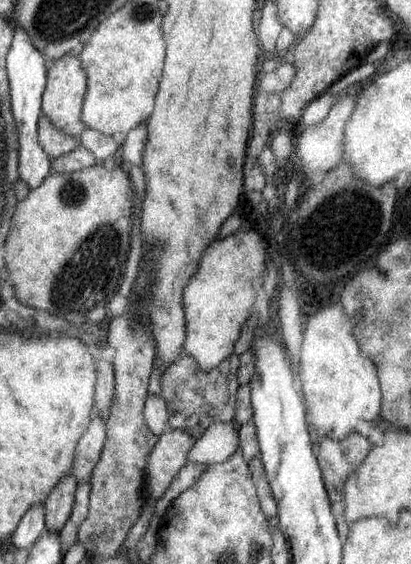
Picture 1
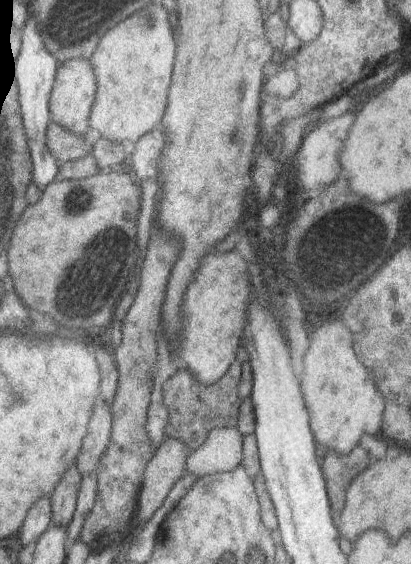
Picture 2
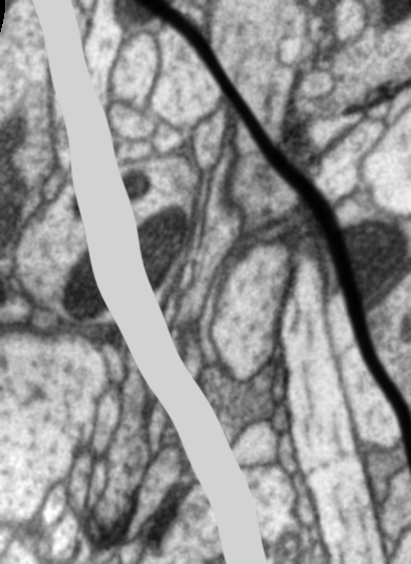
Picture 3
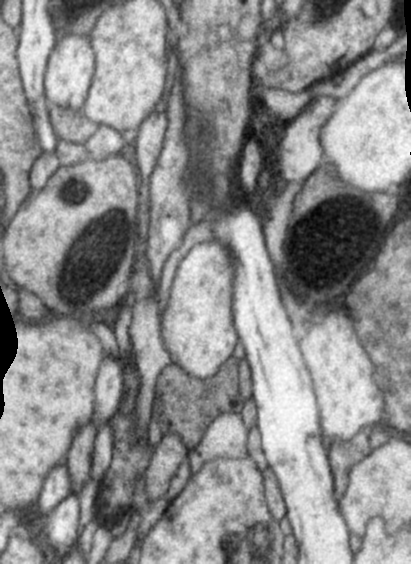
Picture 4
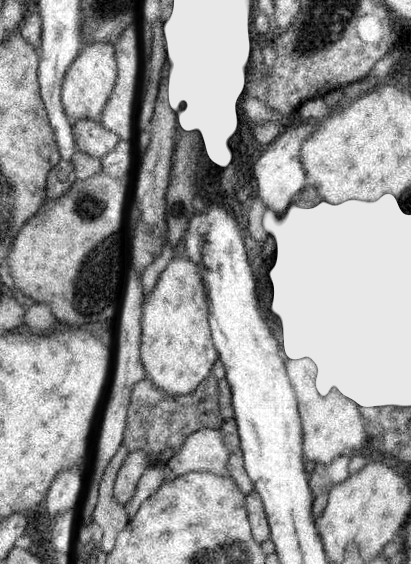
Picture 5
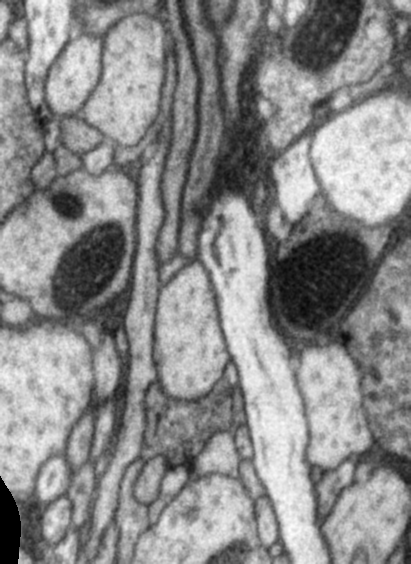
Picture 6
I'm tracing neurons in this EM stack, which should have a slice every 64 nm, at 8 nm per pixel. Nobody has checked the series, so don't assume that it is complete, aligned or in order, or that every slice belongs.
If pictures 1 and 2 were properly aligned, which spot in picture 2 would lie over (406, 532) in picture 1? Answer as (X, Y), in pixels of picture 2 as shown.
(408, 543)

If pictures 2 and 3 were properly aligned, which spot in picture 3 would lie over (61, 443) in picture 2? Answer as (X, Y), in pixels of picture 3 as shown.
(72, 439)

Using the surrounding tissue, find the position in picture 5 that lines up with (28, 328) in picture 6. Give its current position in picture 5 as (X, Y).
(47, 331)

